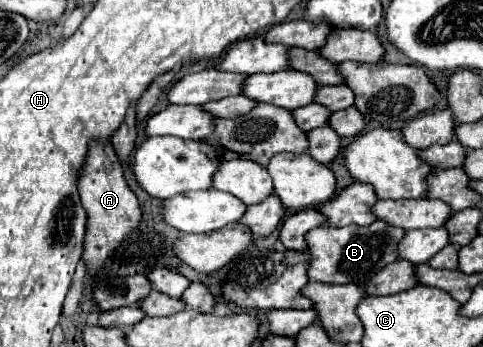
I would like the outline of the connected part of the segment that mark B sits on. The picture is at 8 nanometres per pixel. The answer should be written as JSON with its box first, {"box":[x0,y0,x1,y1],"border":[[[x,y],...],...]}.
{"box":[306,221,402,285],"border":[[[374,221],[368,227],[316,227],[310,229],[306,233],[306,245],[308,245],[308,253],[310,253],[310,261],[308,261],[308,279],[310,281],[320,281],[320,283],[356,283],[362,285],[362,281],[368,281],[378,269],[386,267],[388,263],[398,259],[398,241],[402,239],[402,231],[398,227],[386,225],[384,221]]]}

